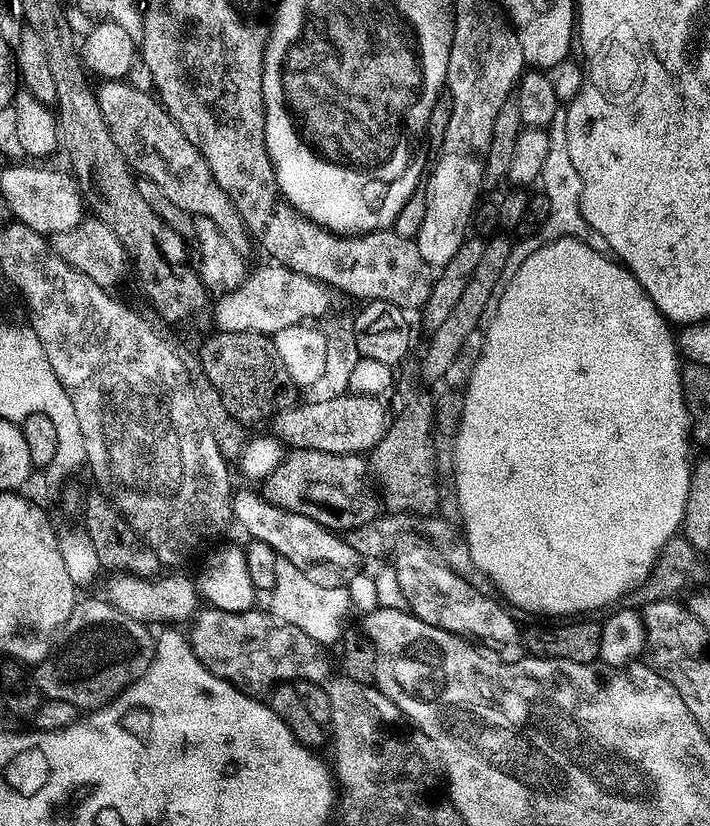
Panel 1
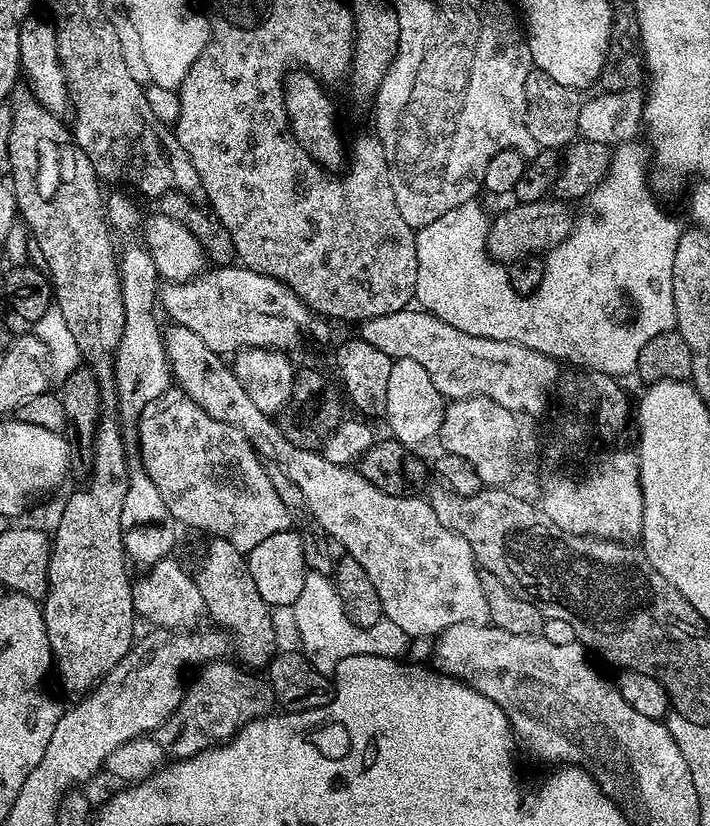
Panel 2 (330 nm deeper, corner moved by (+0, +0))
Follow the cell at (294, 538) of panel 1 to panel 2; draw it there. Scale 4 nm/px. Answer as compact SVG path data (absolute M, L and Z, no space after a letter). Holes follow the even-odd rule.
M179 386L167 388L142 410L138 421L139 444L139 463L154 486L158 486L158 494L162 494L162 502L170 506L172 517L181 525L201 528L209 532L209 537L230 542L230 546L245 554L254 550L258 542L270 538L270 534L289 531L289 518L282 506L282 498L278 498L278 490L274 490L264 469L265 461L246 434L226 422L218 422L218 418L210 418L210 414L206 414L206 410L202 410L202 406L198 406L198 402L194 402L194 398L190 398Z

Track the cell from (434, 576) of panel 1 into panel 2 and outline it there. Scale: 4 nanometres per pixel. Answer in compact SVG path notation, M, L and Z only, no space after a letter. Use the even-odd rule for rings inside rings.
M169 323L167 327L163 329L162 335L173 381L185 394L194 398L194 402L198 402L198 406L202 406L210 418L218 418L218 422L226 422L242 430L253 448L263 455L268 454L267 457L273 463L286 470L286 474L298 485L298 490L302 490L302 498L319 524L319 531L337 541L343 551L353 556L362 570L370 574L370 582L374 582L374 590L378 590L378 598L382 598L382 610L387 620L394 622L394 626L402 626L410 638L435 638L455 624L489 623L486 594L482 594L480 581L481 569L470 550L470 542L454 534L454 530L446 530L446 526L438 522L438 514L434 514L427 499L391 496L366 482L366 478L362 478L355 467L330 462L323 451L294 446L294 442L282 434L279 423L258 410L256 403L246 395L242 382L238 382L221 353L210 350L210 346L206 346L206 342L202 342L202 338L198 338L198 334L186 326Z

